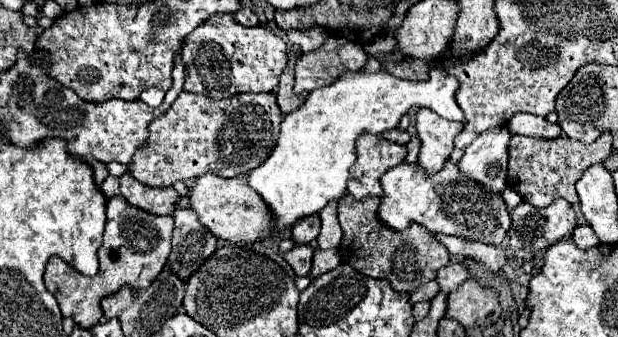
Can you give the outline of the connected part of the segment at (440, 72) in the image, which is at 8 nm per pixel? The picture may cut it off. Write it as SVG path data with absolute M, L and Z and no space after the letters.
M450 51L448 55L454 57L440 57L430 63L430 79L422 83L402 81L386 71L344 73L332 85L314 89L300 109L284 117L272 155L248 175L248 185L264 199L272 213L270 237L284 233L298 219L314 215L330 201L340 201L346 195L348 169L356 161L356 139L364 131L384 133L396 129L400 117L412 107L426 107L444 119L464 123L464 113L454 99L458 81L440 65L448 65L450 61L464 63L474 53Z

